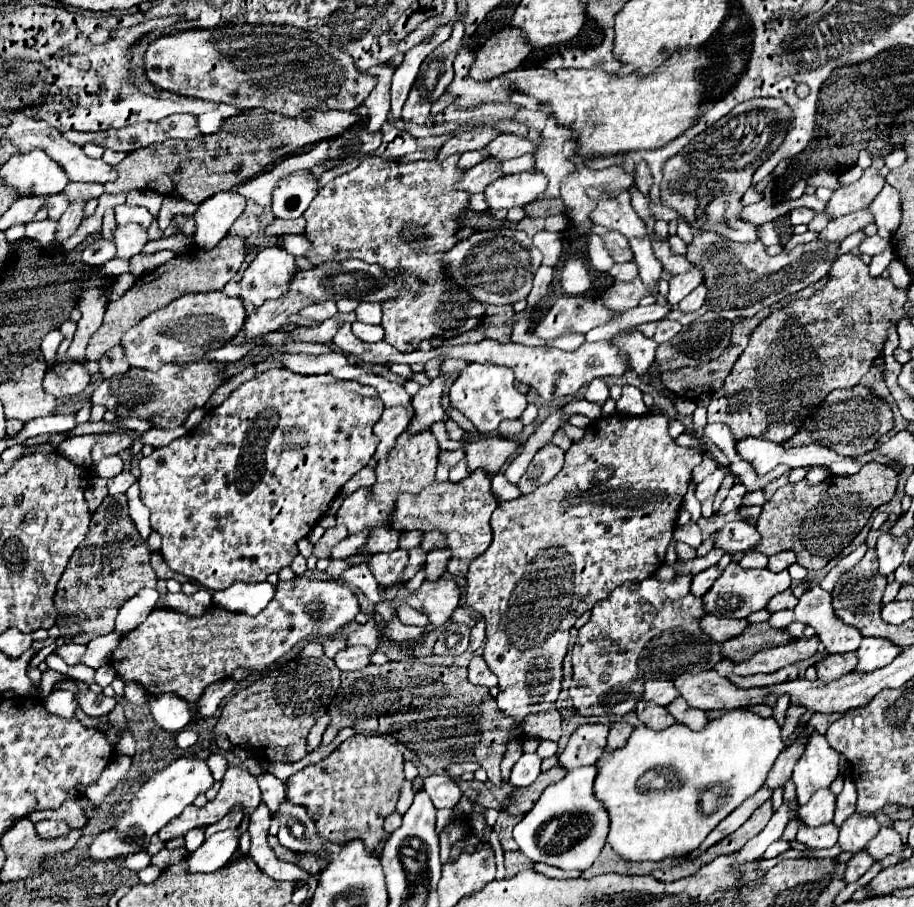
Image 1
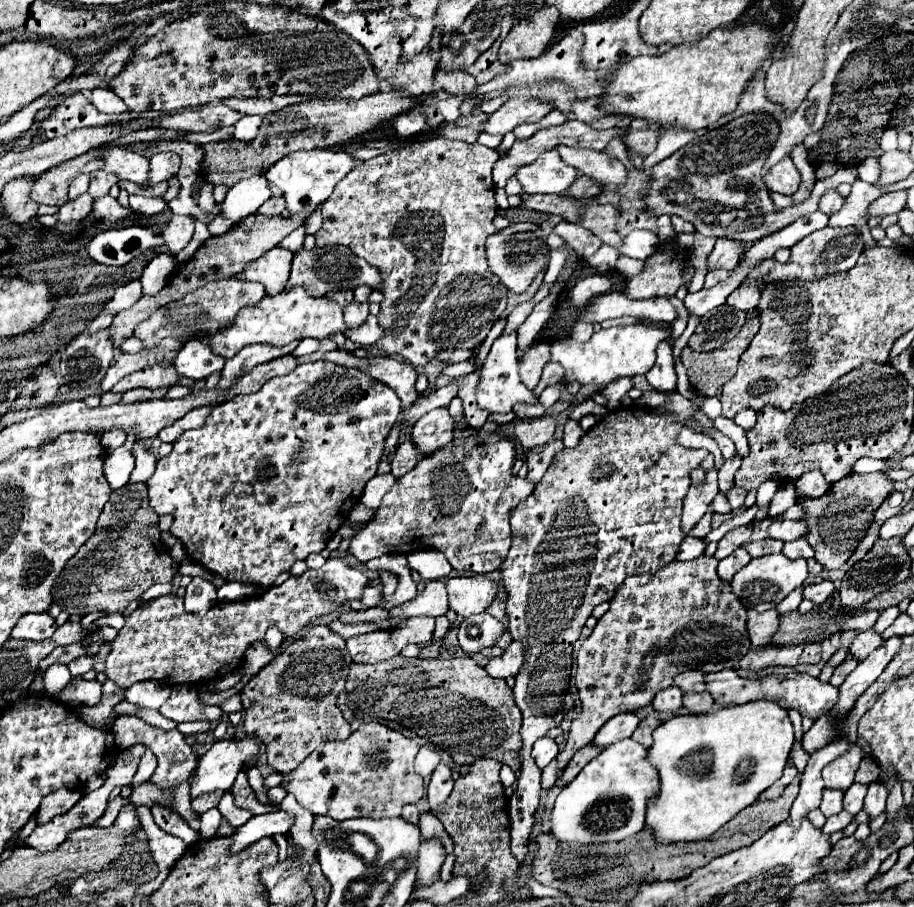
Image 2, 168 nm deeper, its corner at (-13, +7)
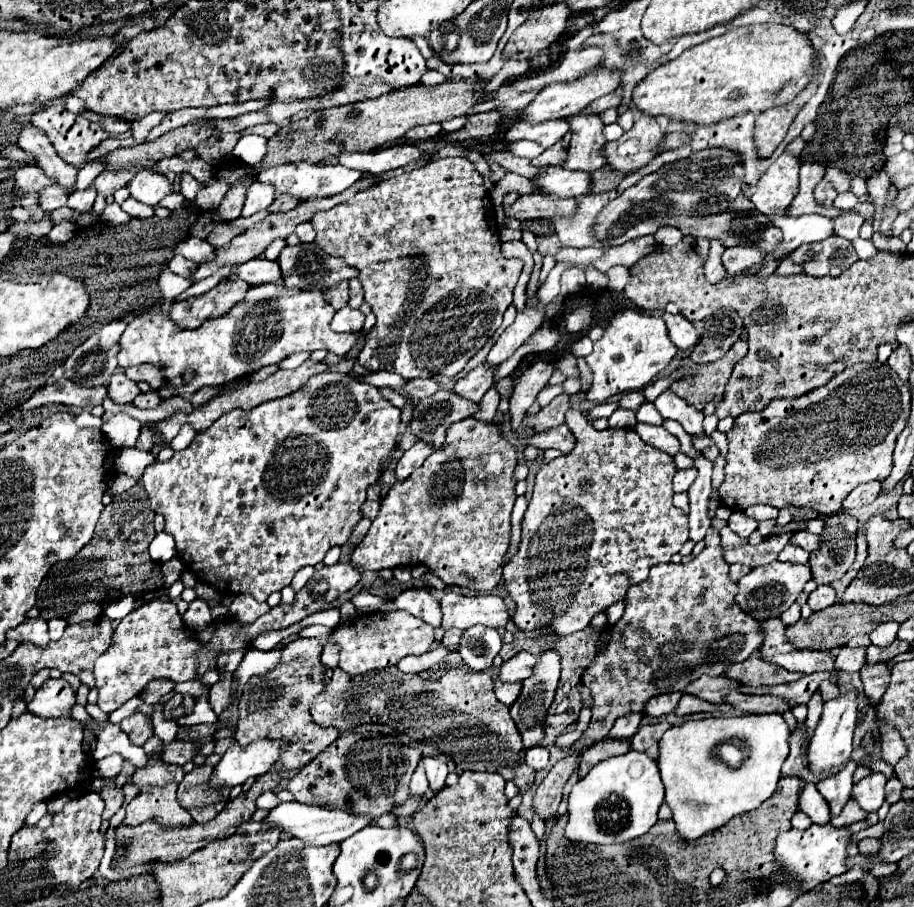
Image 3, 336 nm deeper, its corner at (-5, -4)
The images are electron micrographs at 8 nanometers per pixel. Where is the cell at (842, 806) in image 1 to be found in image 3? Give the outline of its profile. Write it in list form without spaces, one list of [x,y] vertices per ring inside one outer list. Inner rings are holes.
[[[848,800],[848,804],[844,806],[844,810],[842,810],[842,814],[840,816],[836,816],[836,818],[832,818],[830,822],[834,824],[834,826],[850,826],[850,824],[854,824],[854,822],[858,822],[858,820],[864,820],[868,814],[854,802],[854,800]]]

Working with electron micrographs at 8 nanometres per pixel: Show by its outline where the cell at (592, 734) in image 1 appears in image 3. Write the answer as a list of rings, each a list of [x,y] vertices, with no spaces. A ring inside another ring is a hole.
[[[640,712],[626,714],[626,716],[622,716],[622,718],[616,720],[616,724],[612,726],[612,730],[610,730],[608,736],[610,738],[618,738],[618,740],[628,740],[628,738],[632,738],[638,732],[640,720],[642,720]]]

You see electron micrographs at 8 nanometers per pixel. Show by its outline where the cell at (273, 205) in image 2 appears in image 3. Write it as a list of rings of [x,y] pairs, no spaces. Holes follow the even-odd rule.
[[[280,194],[280,196],[274,200],[274,204],[272,204],[268,210],[270,210],[270,212],[288,212],[288,210],[296,208],[296,204],[298,204],[298,200],[296,200],[294,196]]]

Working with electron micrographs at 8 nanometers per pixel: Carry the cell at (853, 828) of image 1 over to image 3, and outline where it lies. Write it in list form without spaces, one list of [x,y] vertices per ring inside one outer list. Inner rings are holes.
[[[872,772],[870,776],[854,784],[850,796],[860,804],[862,810],[876,812],[884,802],[884,786],[886,786],[886,776],[880,772]]]

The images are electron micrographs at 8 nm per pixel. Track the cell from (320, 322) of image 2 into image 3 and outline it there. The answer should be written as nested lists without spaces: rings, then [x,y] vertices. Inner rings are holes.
[[[276,284],[252,286],[244,300],[234,304],[228,314],[210,318],[196,330],[180,328],[164,314],[144,314],[134,318],[122,334],[118,364],[124,370],[142,364],[162,366],[164,380],[178,390],[178,396],[190,402],[202,386],[234,382],[264,366],[278,364],[300,350],[326,348],[344,356],[356,344],[358,334],[332,332],[330,320],[335,313],[320,290],[300,290]],[[186,370],[194,372],[188,384],[182,378]]]

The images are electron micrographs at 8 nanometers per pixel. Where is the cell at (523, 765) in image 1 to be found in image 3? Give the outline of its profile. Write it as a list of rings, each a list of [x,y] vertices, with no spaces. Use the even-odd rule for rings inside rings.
[[[532,746],[526,750],[526,764],[534,770],[542,770],[548,766],[548,750],[544,746]]]

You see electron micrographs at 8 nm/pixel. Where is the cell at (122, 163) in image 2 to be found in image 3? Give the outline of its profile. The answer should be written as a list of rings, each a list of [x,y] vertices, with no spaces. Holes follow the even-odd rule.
[[[142,170],[132,178],[132,182],[128,184],[128,190],[130,190],[130,196],[136,198],[138,202],[156,206],[164,196],[176,192],[176,186],[164,174]]]

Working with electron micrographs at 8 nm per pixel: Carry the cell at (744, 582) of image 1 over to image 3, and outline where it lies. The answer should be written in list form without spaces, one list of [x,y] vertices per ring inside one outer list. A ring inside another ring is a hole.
[[[776,560],[766,566],[756,566],[738,580],[740,590],[736,594],[736,604],[756,620],[778,618],[782,612],[786,612],[796,602],[798,594],[804,590],[804,584],[810,578],[812,578],[812,572],[808,564],[792,564],[792,562]]]

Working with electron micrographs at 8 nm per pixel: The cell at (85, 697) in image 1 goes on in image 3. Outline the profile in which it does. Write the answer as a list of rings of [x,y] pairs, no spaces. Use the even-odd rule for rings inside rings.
[[[48,678],[36,690],[28,708],[32,714],[42,718],[60,718],[60,716],[70,716],[74,702],[76,702],[76,694],[64,678],[60,680]]]

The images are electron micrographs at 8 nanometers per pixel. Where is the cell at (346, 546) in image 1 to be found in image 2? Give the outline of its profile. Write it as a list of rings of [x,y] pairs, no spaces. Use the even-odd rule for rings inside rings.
[[[492,433],[482,445],[474,437],[452,441],[430,453],[384,495],[382,505],[362,531],[350,539],[350,553],[366,563],[386,553],[438,549],[456,571],[490,573],[500,567],[510,549],[508,513],[528,497],[536,483],[512,473],[514,443]]]

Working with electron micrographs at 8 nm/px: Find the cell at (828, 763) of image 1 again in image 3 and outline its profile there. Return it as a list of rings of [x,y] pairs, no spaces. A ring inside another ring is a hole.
[[[848,762],[840,774],[828,776],[816,784],[818,792],[826,798],[832,816],[838,816],[842,812],[844,804],[850,800],[854,770],[856,770],[856,762]]]

